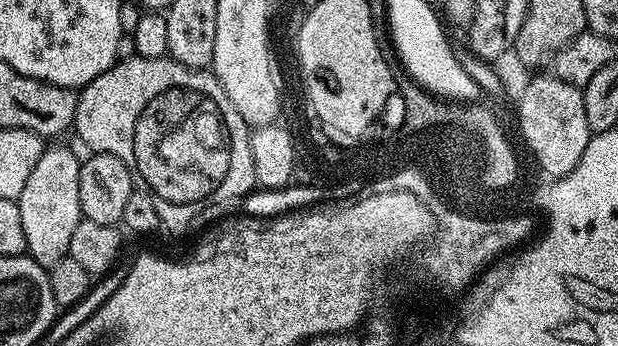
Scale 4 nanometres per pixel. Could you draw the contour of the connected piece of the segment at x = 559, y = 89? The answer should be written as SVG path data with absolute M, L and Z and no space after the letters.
M543 73L540 79L532 78L517 102L519 109L519 131L527 150L534 154L542 172L550 178L559 178L572 171L585 153L592 132L589 121L585 121L585 101L580 88Z

